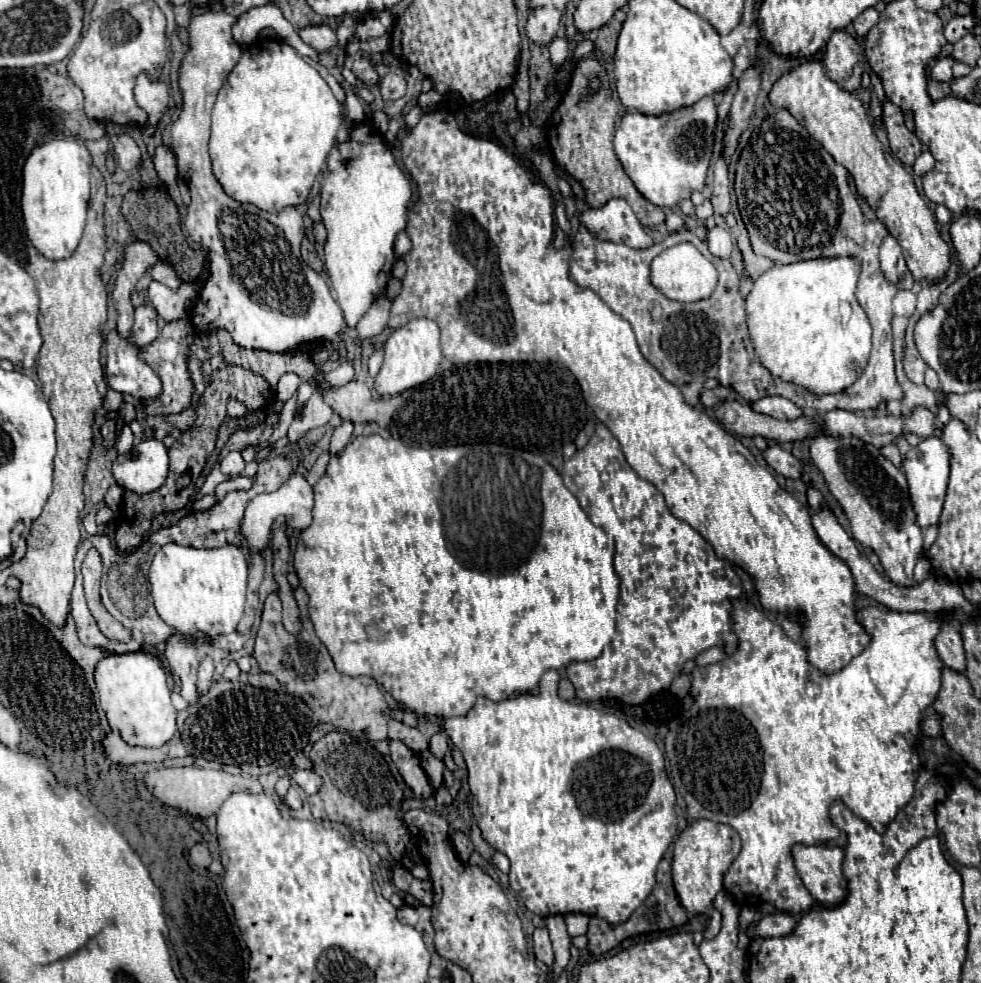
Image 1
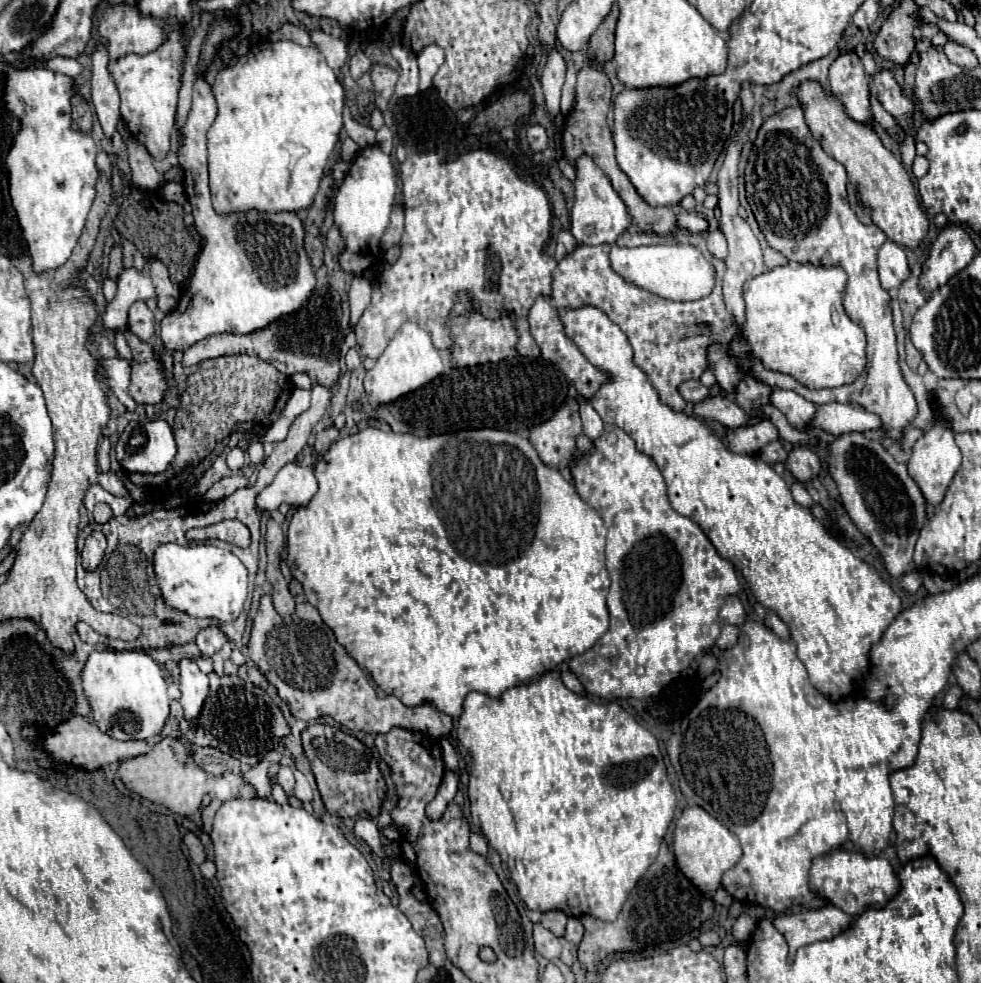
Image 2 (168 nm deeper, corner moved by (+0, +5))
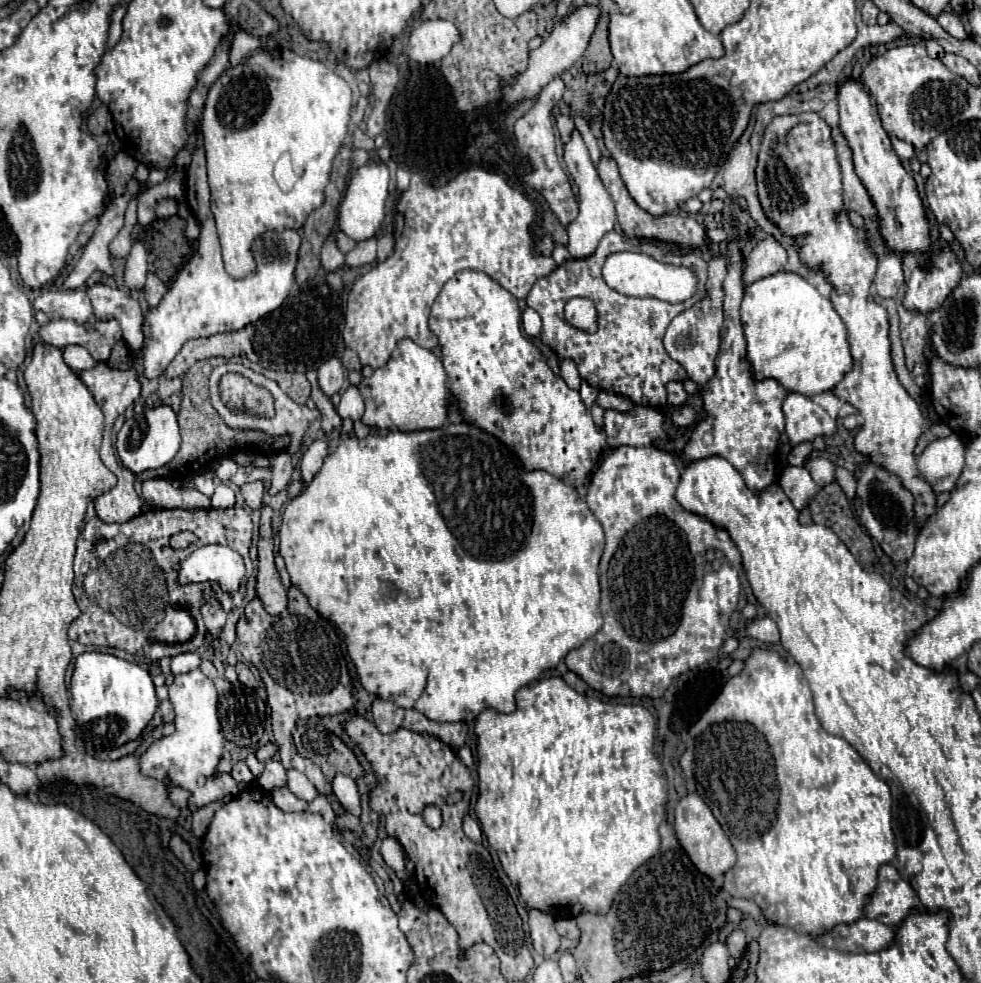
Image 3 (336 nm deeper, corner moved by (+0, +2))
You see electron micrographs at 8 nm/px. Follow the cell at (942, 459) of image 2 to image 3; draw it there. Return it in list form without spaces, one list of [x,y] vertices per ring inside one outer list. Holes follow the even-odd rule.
[[[960,436],[932,440],[918,458],[918,472],[930,482],[932,490],[950,492],[964,468],[964,444]]]

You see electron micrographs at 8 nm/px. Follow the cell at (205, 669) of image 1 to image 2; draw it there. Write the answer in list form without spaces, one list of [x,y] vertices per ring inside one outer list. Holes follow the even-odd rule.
[[[204,627],[196,635],[196,645],[202,651],[202,655],[214,655],[216,651],[220,651],[224,643],[226,643],[226,637],[220,631],[220,627]]]

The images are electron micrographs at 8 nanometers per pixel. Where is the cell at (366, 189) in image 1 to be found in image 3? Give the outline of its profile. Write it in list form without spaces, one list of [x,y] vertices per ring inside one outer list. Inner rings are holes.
[[[368,160],[368,164],[364,164],[352,172],[352,178],[346,186],[346,192],[340,202],[340,210],[338,210],[338,226],[346,236],[350,236],[356,242],[362,242],[362,240],[372,238],[378,232],[378,228],[384,220],[386,198],[390,194],[388,184],[390,184],[390,174],[388,174],[388,166],[382,160],[378,160],[378,162]]]

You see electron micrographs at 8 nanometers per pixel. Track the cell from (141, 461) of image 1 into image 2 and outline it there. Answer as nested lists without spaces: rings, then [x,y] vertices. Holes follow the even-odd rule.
[[[154,419],[154,421],[144,421],[136,425],[126,425],[124,433],[118,439],[116,445],[116,459],[122,465],[124,471],[128,473],[162,473],[174,459],[176,455],[176,441],[172,427],[164,419]]]

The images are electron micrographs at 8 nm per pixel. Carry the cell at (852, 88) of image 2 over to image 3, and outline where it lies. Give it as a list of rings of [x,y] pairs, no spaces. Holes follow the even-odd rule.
[[[848,78],[838,90],[838,108],[840,108],[840,130],[852,148],[856,174],[864,182],[878,210],[880,232],[888,248],[902,254],[922,252],[926,260],[928,246],[930,246],[930,234],[928,234],[930,230],[928,230],[928,220],[924,216],[924,206],[916,192],[914,178],[900,164],[900,158],[896,156],[890,144],[890,138],[886,130],[882,128],[882,122],[880,122],[880,116],[872,102],[870,92],[862,86],[862,82]]]

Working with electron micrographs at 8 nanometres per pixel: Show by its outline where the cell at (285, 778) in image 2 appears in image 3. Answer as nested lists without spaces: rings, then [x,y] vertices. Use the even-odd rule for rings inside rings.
[[[266,760],[266,770],[264,770],[264,774],[258,778],[258,782],[260,782],[260,786],[264,788],[264,790],[274,790],[274,788],[282,788],[282,786],[286,786],[286,770],[284,770],[284,766],[278,762],[278,760]]]

